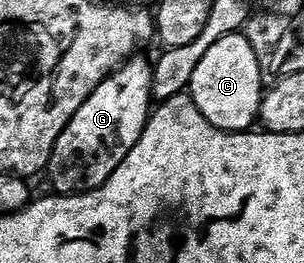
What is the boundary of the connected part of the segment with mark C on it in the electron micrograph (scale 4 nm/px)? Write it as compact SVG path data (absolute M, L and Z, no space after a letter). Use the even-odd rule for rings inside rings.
M245 33L224 35L204 52L192 72L188 93L196 108L204 112L204 120L221 130L248 130L259 121L264 79L256 52L252 52L252 44L248 44Z

